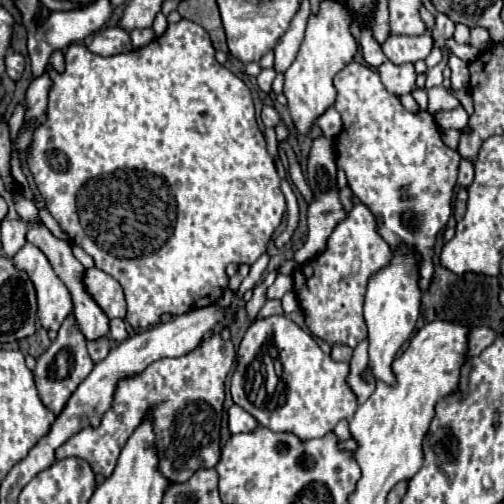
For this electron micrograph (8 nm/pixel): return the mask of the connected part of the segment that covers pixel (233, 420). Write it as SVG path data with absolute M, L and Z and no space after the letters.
M232 405L230 411L228 411L228 427L230 427L232 435L250 433L250 431L254 431L258 427L258 421L248 411L244 411L242 407Z

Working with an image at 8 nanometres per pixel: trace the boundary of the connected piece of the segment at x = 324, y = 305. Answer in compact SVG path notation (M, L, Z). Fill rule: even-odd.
M356 203L348 213L348 219L330 235L326 251L300 265L300 271L294 275L294 293L306 313L306 323L316 337L322 337L330 345L344 343L350 347L356 347L356 343L366 337L366 323L362 317L364 283L376 267L388 263L388 255L392 255L392 249L378 233L372 211L364 203Z

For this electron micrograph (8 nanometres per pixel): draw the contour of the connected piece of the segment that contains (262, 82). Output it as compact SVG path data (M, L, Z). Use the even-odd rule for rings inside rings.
M273 68L270 69L262 69L260 74L257 76L257 83L259 88L265 92L266 94L271 93L272 83L274 78L276 77L276 72Z

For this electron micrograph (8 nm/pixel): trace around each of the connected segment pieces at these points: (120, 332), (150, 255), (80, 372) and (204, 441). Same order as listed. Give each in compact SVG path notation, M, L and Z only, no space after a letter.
M112 319L112 321L110 321L110 337L112 337L114 341L118 341L118 343L128 337L126 325L124 325L122 319Z
M188 19L170 23L164 35L154 39L150 45L124 55L100 57L90 53L84 45L70 45L66 51L66 71L60 75L50 69L48 73L52 75L54 85L50 91L46 121L34 131L32 175L50 215L68 233L70 243L82 247L96 261L96 267L100 271L112 275L122 285L128 301L126 321L134 329L154 327L166 313L180 315L206 305L214 305L228 287L226 265L254 263L262 253L266 253L270 237L280 225L286 211L286 201L280 191L280 177L274 159L266 151L264 135L258 129L250 89L234 73L230 73L216 61L208 33L198 23L192 23Z
M72 315L66 317L66 321L62 323L56 341L50 345L50 349L40 355L36 359L36 367L34 367L34 381L40 393L40 401L54 413L60 415L62 409L66 407L66 401L70 399L70 395L76 391L76 387L86 379L86 375L94 369L92 359L88 357L86 351L86 339L84 335L80 335L80 331L76 329L76 321Z
M220 333L212 335L206 339L196 351L184 357L176 359L160 359L158 363L152 363L150 369L144 369L142 373L120 379L116 383L114 391L114 403L112 407L104 413L102 421L98 427L84 427L76 435L72 435L66 443L62 443L56 449L56 461L66 459L66 457L78 457L84 459L94 473L100 473L102 477L110 477L116 465L116 459L126 445L128 437L134 433L134 429L150 417L152 427L154 427L154 445L158 449L158 471L162 473L168 483L184 483L188 481L196 471L200 469L214 469L220 463L220 423L222 423L222 403L224 403L224 383L226 375L230 373L232 365L236 359L236 351L232 341L226 341L220 337Z

